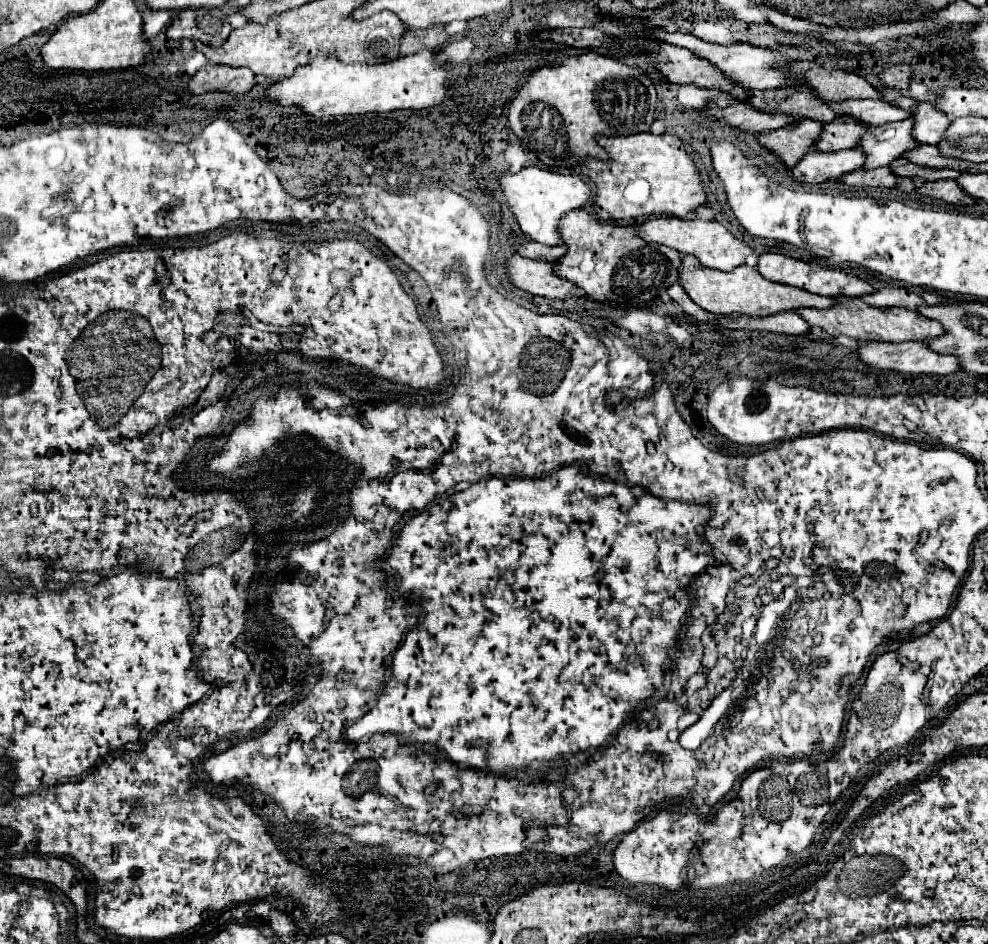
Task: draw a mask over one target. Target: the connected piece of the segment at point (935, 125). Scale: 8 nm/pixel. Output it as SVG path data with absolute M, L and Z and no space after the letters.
M898 97L892 101L894 105L912 111L916 125L914 125L914 137L918 137L920 143L938 145L944 139L944 133L950 127L950 119L946 113L938 111L928 101L916 101L912 97Z

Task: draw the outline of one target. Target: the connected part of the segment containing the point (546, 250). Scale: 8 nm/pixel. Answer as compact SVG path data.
M526 243L518 249L518 255L528 257L528 259L540 259L540 261L558 261L560 257L566 255L566 245L558 245L558 247L550 247L550 245L542 245L542 243Z

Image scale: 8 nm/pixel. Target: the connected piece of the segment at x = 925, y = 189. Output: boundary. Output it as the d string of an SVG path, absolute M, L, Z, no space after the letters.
M952 179L924 183L924 185L918 187L918 193L930 195L934 199L942 199L942 201L954 203L954 205L960 205L960 201L966 197L966 193L960 189L960 185L956 181L952 181Z

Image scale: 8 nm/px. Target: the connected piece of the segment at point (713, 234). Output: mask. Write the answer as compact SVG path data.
M650 217L640 225L640 235L650 243L666 245L680 253L694 255L700 259L702 265L708 265L708 267L720 269L720 271L734 271L738 265L746 263L748 255L752 255L752 247L746 245L744 241L736 239L718 221L702 221L702 219L686 221L686 219L678 219L678 217Z

